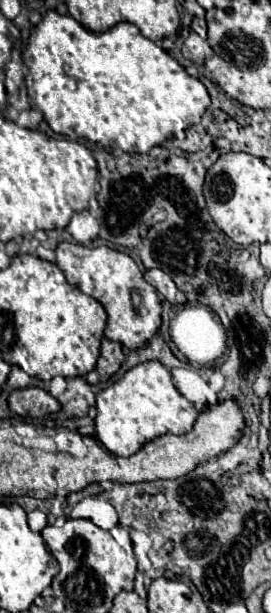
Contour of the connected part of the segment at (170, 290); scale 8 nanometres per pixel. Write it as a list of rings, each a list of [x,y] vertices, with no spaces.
[[[151,268],[151,270],[145,270],[145,280],[159,292],[165,296],[167,302],[175,304],[175,294],[177,294],[177,286],[175,282],[159,268]]]

